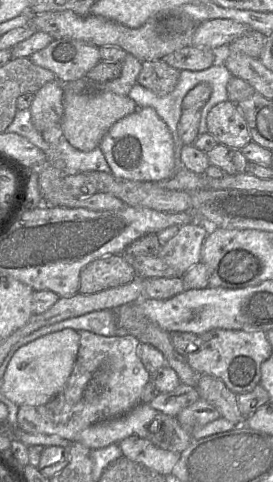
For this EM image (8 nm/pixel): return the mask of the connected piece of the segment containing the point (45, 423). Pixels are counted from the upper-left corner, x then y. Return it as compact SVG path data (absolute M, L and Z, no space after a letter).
M86 330L79 333L79 349L73 370L63 389L41 406L19 406L18 427L29 434L57 435L78 442L80 433L99 421L119 417L141 401L150 372L139 355L139 341L129 334L103 336Z

